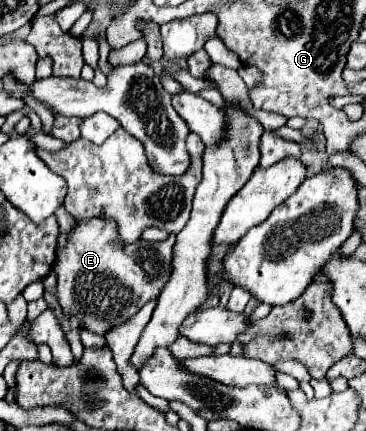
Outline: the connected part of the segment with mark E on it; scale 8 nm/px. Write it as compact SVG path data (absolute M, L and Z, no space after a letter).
M89 218L77 220L71 234L67 236L67 244L57 252L57 264L53 268L57 276L57 302L63 310L65 318L75 318L77 324L89 332L105 336L109 330L127 322L135 316L151 298L161 294L161 288L169 280L171 272L171 256L173 256L175 236L171 234L165 242L147 242L137 240L133 244L123 244L117 234L111 234L109 218Z

